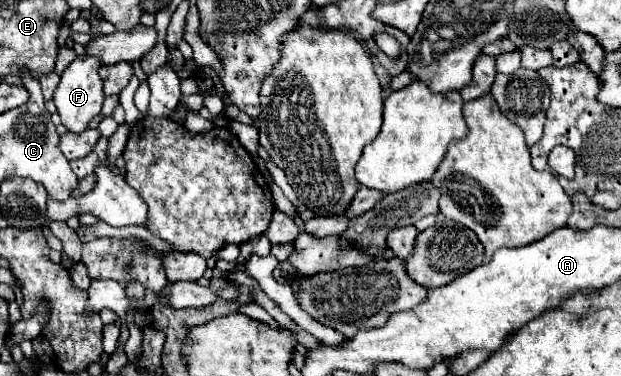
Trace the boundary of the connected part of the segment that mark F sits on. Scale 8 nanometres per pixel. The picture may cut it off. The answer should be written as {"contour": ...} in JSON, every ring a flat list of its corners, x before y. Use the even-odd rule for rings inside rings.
{"contour":[[76,57,62,73,60,83,54,91,54,103,60,115,62,125,70,131,70,133,82,133,88,129,88,123,100,115,102,111,102,103,104,103,104,93,102,93,102,79,98,75,100,69,100,61,96,57]]}

